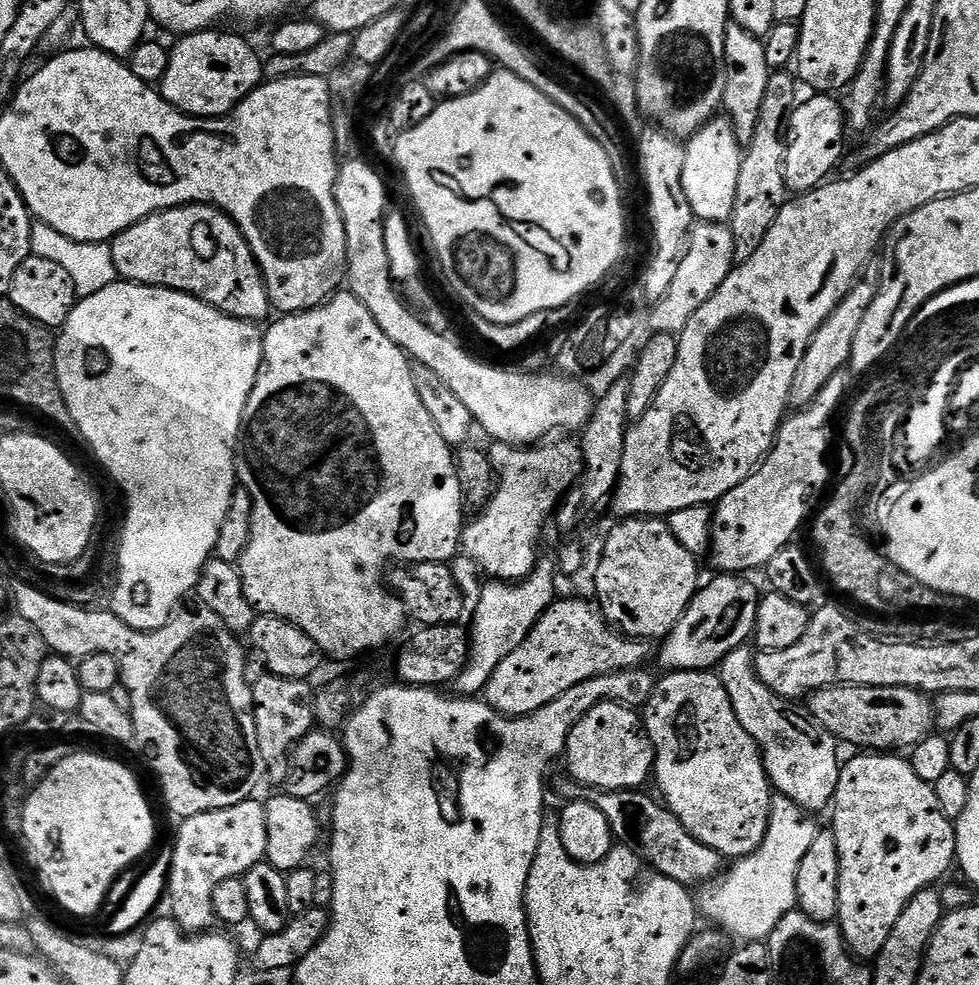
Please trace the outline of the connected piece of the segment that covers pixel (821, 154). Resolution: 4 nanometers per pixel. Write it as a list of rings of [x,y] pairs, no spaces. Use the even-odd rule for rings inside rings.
[[[812,94],[809,97],[809,100],[801,99],[797,103],[788,127],[786,186],[792,194],[803,194],[819,188],[833,175],[831,172],[835,170],[840,155],[841,160],[845,155],[846,117],[841,101],[832,94]]]

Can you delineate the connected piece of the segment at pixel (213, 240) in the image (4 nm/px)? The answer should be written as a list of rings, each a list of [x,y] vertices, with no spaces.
[[[184,204],[180,208],[167,208],[164,212],[155,212],[152,216],[148,216],[145,220],[140,220],[134,226],[127,228],[122,234],[118,234],[115,240],[111,241],[111,246],[116,275],[125,281],[133,284],[149,284],[152,288],[169,288],[175,292],[185,292],[186,295],[200,300],[203,304],[209,304],[211,308],[217,308],[218,311],[239,320],[264,322],[269,319],[268,312],[270,313],[270,305],[268,303],[268,291],[264,285],[264,276],[260,272],[258,262],[254,258],[254,254],[250,250],[250,246],[246,242],[242,230],[238,230],[238,226],[233,222],[232,218],[227,216],[225,212],[221,212],[219,208],[213,208],[210,204]]]

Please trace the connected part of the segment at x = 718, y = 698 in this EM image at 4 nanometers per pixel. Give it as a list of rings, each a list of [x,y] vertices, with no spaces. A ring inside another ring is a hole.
[[[672,670],[664,675],[668,676],[662,677],[661,680],[659,677],[653,683],[650,698],[642,709],[644,731],[648,733],[650,742],[653,748],[656,749],[654,784],[656,780],[657,786],[660,787],[661,793],[659,792],[659,795],[662,797],[666,807],[682,822],[684,829],[690,834],[694,834],[694,838],[698,838],[698,842],[710,846],[710,850],[714,850],[718,855],[725,858],[749,856],[754,850],[758,850],[758,846],[762,846],[762,838],[766,838],[766,830],[770,822],[772,802],[774,799],[774,789],[768,783],[768,775],[764,769],[764,757],[761,750],[754,742],[754,738],[750,738],[750,734],[746,734],[742,722],[738,722],[738,714],[734,714],[734,706],[730,702],[730,694],[726,694],[726,686],[722,686],[719,675],[715,671],[697,670],[686,672],[683,670]]]

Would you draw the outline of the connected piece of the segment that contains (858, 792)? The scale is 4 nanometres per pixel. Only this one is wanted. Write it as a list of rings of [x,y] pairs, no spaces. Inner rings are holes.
[[[900,754],[856,755],[860,756],[854,757],[853,760],[843,761],[838,786],[834,790],[834,798],[830,805],[830,813],[832,812],[830,830],[834,834],[834,842],[838,842],[838,914],[836,920],[840,925],[840,933],[844,936],[844,942],[848,945],[848,951],[861,961],[872,962],[882,950],[882,946],[886,946],[886,938],[890,938],[890,930],[894,930],[894,922],[898,922],[902,910],[906,910],[906,902],[910,902],[910,898],[914,898],[914,894],[918,894],[922,889],[939,885],[949,875],[947,872],[954,868],[957,863],[956,825],[946,818],[946,814],[942,814],[942,806],[938,806],[938,798],[934,794],[932,785],[922,782],[922,778],[914,774],[911,759],[904,757],[903,760],[900,757],[903,755]]]

